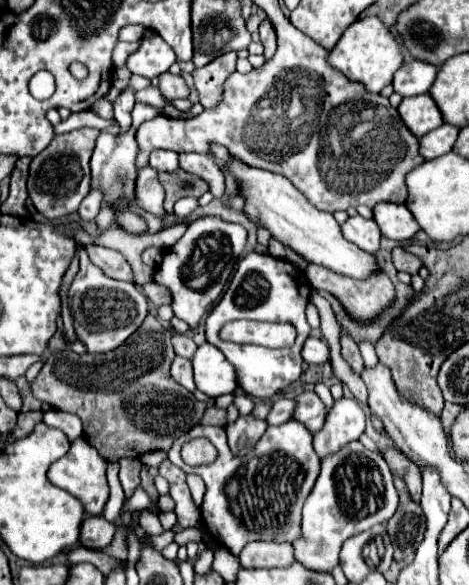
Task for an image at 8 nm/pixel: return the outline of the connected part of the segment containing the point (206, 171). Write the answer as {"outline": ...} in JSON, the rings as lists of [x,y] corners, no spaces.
{"outline":[[[184,153],[178,157],[180,169],[194,173],[208,181],[210,193],[214,197],[220,197],[220,191],[224,191],[224,173],[220,171],[214,155],[198,155],[198,153]]]}

